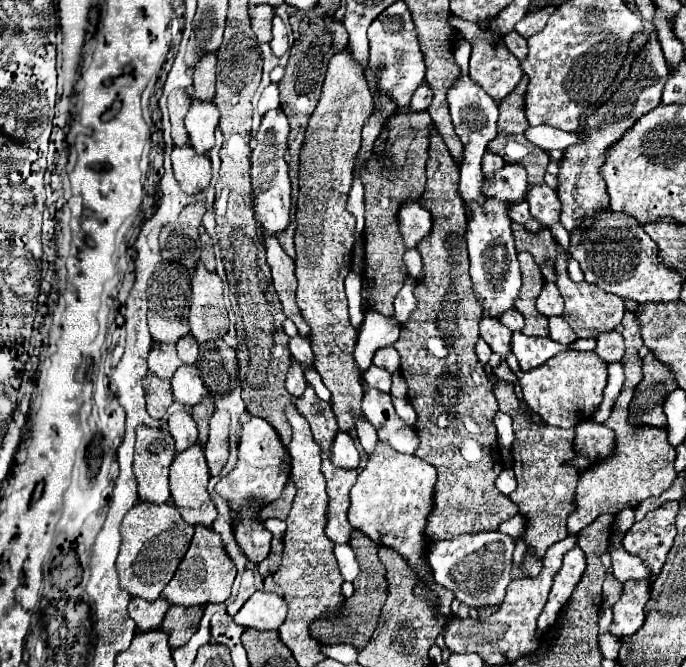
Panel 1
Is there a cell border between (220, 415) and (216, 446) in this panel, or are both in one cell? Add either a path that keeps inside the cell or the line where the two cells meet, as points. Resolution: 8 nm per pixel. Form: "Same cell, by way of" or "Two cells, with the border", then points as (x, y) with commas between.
Same cell, by way of (219, 431)

